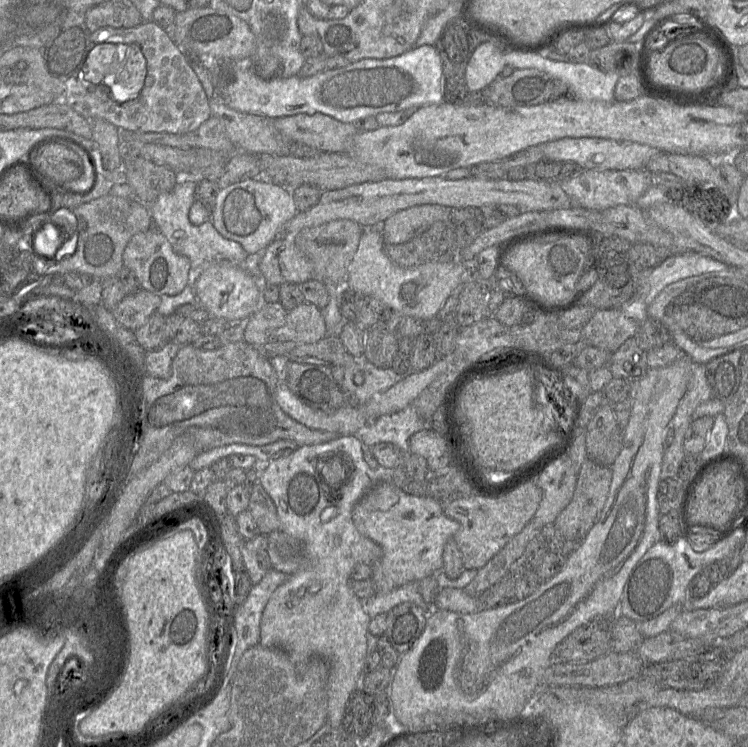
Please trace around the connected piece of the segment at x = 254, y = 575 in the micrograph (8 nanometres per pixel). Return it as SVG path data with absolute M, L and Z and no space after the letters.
M264 534L243 541L241 554L252 585L258 584L271 569L267 547L268 539Z

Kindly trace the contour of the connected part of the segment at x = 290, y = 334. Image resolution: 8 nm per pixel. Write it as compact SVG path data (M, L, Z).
M307 302L288 312L285 328L280 332L297 343L314 343L328 336L322 310Z

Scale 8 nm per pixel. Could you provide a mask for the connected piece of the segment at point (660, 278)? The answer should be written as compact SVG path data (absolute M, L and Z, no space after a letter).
M684 251L668 256L663 262L653 269L641 269L640 285L631 299L621 306L622 311L641 324L648 318L648 306L659 293L668 285L681 279L701 274L724 274L731 266L718 261L705 254L695 251Z

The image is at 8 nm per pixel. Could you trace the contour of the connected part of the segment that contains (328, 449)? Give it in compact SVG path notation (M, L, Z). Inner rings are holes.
M340 435L335 439L322 443L322 444L315 444L315 445L305 445L299 446L295 451L293 451L288 456L281 456L270 460L269 462L261 465L261 477L260 477L260 484L263 486L265 491L268 493L270 498L272 499L273 503L275 504L277 514L281 523L281 530L290 535L291 537L299 540L305 549L305 553L307 555L308 566L303 569L300 569L296 573L292 575L288 575L289 578L286 582L281 584L271 595L261 618L260 623L260 642L259 644L268 647L268 648L278 648L283 649L295 663L307 663L312 657L322 657L328 662L329 665L329 675L327 680L327 721L331 728L340 727L344 711L350 696L359 688L360 682L364 675L364 664L365 659L367 657L367 632L368 626L371 620L371 617L368 615L364 608L364 602L359 599L352 589L350 588L350 578L354 568L358 564L366 564L372 566L375 562L377 562L382 556L382 549L381 547L375 543L373 540L361 535L358 530L356 529L353 519L352 519L352 512L360 500L362 495L368 495L375 489L381 487L382 482L376 475L372 477L372 470L365 462L363 457L363 442L357 435ZM334 451L341 451L338 452L340 455L341 462L348 463L348 471L347 474L350 476L349 482L342 488L336 488L331 486L330 489L328 488L328 483L323 483L322 479L317 473L317 467L320 462L324 462L325 460L322 459L323 456L328 455L329 453L333 455Z

